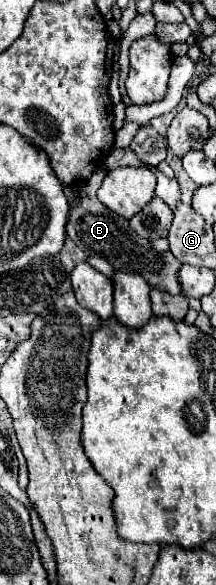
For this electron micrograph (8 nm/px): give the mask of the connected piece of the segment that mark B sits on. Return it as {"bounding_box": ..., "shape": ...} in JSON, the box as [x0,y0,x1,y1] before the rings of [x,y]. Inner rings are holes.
{"bounding_box":[67,170,181,294],"shape":[[[99,170],[95,172],[87,184],[81,190],[81,202],[71,206],[69,212],[69,220],[67,220],[67,236],[87,254],[87,256],[101,256],[105,258],[115,270],[123,270],[123,272],[133,272],[143,276],[151,288],[161,288],[169,294],[181,294],[181,286],[179,286],[179,262],[171,252],[157,252],[149,240],[141,238],[139,234],[135,234],[133,240],[133,230],[129,228],[129,222],[121,216],[117,216],[115,212],[107,210],[107,206],[103,206],[95,192],[101,186],[105,178],[105,172]]]}

